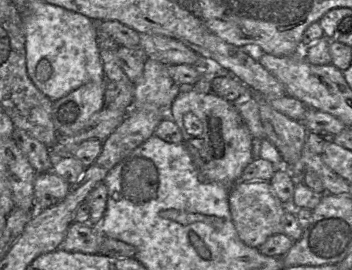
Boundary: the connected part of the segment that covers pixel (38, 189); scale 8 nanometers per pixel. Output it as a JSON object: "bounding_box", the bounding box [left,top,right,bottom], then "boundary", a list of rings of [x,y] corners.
{"bounding_box":[34,172,70,209],"boundary":[[[54,172],[37,174],[34,180],[34,201],[37,209],[57,205],[69,193],[70,185]]]}

